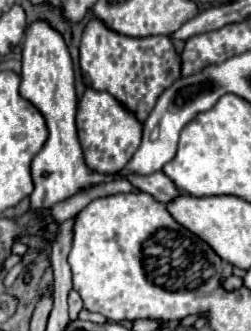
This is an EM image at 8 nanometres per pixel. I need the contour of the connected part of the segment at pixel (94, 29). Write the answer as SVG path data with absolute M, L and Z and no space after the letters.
M91 20L83 32L79 64L87 88L109 92L133 112L139 122L145 122L163 90L181 78L181 54L175 50L169 36L129 38L107 30L99 20Z

